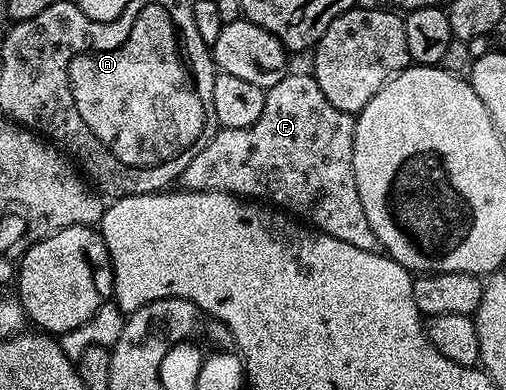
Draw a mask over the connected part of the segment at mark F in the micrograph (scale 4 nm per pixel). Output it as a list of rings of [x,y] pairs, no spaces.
[[[285,73],[278,85],[265,90],[262,114],[254,125],[244,129],[226,127],[217,130],[206,149],[202,149],[202,153],[186,165],[178,180],[179,186],[185,191],[225,191],[249,201],[267,201],[299,217],[315,230],[338,237],[338,241],[346,241],[346,245],[355,245],[367,251],[377,250],[380,242],[366,219],[362,197],[358,197],[358,181],[354,181],[355,118],[347,111],[336,109],[326,99],[326,93],[318,87],[315,75],[292,74]]]

